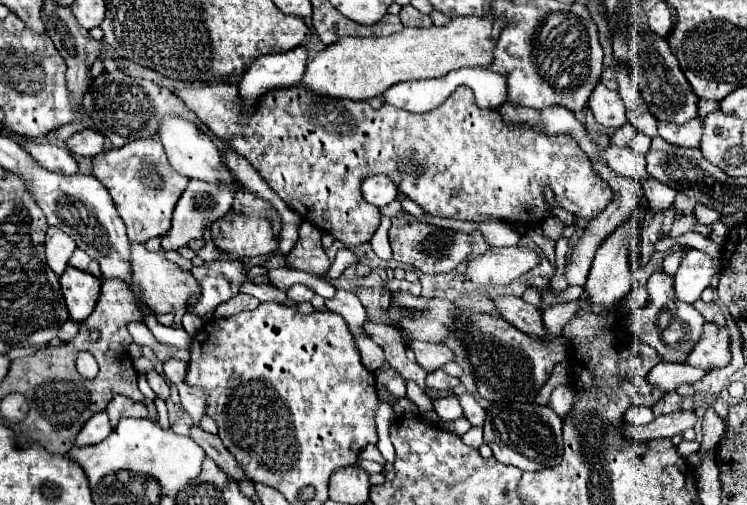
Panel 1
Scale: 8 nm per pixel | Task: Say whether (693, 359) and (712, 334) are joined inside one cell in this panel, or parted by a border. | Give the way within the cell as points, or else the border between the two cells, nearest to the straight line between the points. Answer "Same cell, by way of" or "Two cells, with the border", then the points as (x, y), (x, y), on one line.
Same cell, by way of (699, 352)

